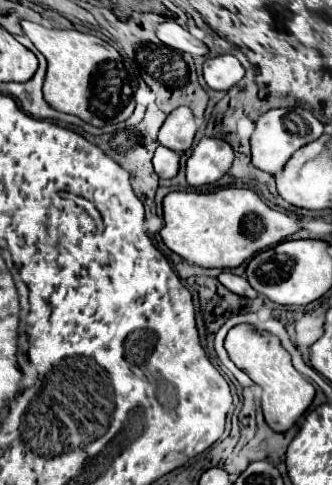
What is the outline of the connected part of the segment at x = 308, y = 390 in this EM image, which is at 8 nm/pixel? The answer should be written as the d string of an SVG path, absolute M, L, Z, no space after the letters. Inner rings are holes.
M235 325L225 337L225 349L229 353L229 359L263 389L261 409L267 425L279 433L291 429L311 405L315 397L315 387L301 373L295 371L289 353L281 347L279 339L267 331L255 329L253 325Z

